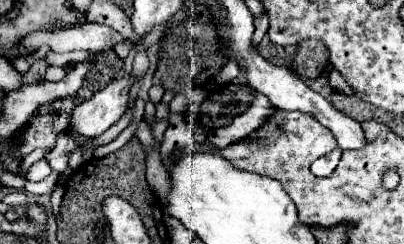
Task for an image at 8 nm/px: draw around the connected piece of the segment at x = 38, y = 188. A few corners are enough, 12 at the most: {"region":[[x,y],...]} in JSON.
{"region":[[52,171],[40,182],[27,181],[24,190],[37,195],[50,193],[59,175]]}

